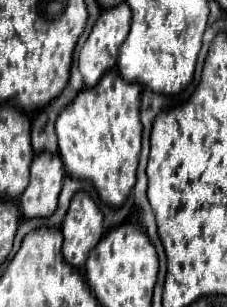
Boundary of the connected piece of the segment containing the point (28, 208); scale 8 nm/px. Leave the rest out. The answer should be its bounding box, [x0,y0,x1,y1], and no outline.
[19,151,65,217]

